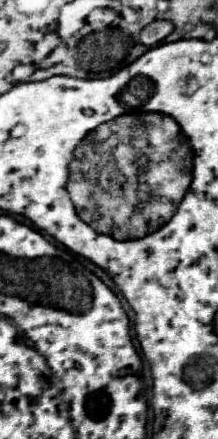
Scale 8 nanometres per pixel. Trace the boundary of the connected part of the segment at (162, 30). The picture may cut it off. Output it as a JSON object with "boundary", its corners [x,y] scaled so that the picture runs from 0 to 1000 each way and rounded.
{"boundary":[[[711,46],[711,50],[693,50],[683,59],[656,64],[656,73],[647,73],[647,100],[683,105],[683,109],[693,109],[693,105],[720,105],[720,100],[748,96],[794,68],[803,68],[794,50],[775,50],[775,46]]]}

